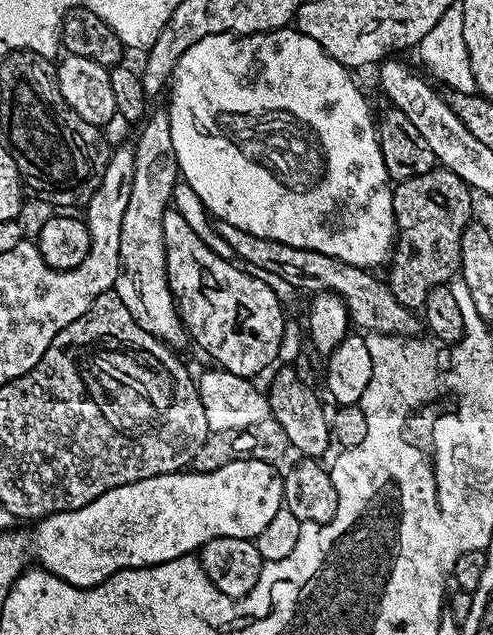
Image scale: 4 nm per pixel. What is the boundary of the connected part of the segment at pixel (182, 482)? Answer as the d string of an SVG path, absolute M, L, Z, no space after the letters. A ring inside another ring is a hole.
M235 459L213 471L185 469L134 481L130 485L118 485L118 489L102 493L102 497L90 501L90 505L82 505L82 509L44 516L33 526L36 528L28 539L28 551L40 562L37 564L43 570L57 575L62 581L75 587L96 587L119 571L162 565L199 552L206 541L214 537L255 540L256 535L274 521L274 513L284 507L284 477L276 470L266 461Z

